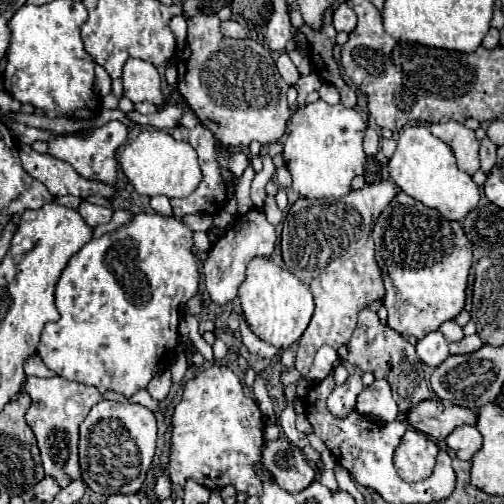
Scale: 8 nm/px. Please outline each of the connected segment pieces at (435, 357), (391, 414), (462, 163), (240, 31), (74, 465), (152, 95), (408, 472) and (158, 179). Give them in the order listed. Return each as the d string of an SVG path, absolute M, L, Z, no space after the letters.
M438 330L436 332L430 332L422 340L418 340L416 354L422 360L422 364L426 364L430 368L436 368L438 364L442 364L450 356L448 342L442 336L442 332L438 332Z
M374 380L374 384L358 396L356 410L376 424L394 422L398 418L398 406L392 398L390 384L386 380Z
M454 120L432 124L430 130L432 130L434 136L444 140L454 150L456 160L458 160L458 168L462 172L472 176L480 168L480 160L478 160L480 142L474 136L474 130L466 128L460 122L454 122Z
M234 20L222 22L222 34L228 36L228 38L246 38L246 36L248 36L246 28L242 28L242 26L240 26L238 22L234 22Z
M26 376L24 384L22 384L22 392L26 392L32 398L32 404L26 412L26 422L32 428L32 432L36 434L46 476L56 478L60 488L66 488L70 484L70 480L80 478L78 426L88 416L90 408L102 400L102 394L94 386L70 382L60 376L52 376L52 378Z
M130 58L124 64L124 96L128 96L132 102L150 102L154 106L160 106L164 102L162 94L162 80L154 64Z
M406 430L394 452L394 466L406 482L426 480L434 470L438 452L438 444L426 434L418 430Z
M142 130L134 142L126 144L118 162L134 190L142 196L164 194L168 198L184 198L190 196L202 182L196 150L186 142L174 140L164 130Z

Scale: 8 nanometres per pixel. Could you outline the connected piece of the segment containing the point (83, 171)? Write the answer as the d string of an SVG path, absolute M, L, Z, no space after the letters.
M112 120L112 122L96 128L88 138L82 138L80 134L64 134L64 136L58 136L56 140L52 140L48 144L50 146L48 152L54 158L60 158L64 162L70 162L80 176L84 176L88 180L98 180L98 182L104 182L104 184L114 186L114 182L116 182L116 150L126 140L128 140L128 128L122 122Z

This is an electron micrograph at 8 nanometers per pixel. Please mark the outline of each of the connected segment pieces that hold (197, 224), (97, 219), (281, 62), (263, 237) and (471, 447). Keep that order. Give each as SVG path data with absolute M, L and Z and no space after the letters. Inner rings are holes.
M190 214L190 216L184 216L182 222L184 222L190 230L202 230L202 232L214 230L212 216L210 216L210 214Z
M82 202L78 212L82 214L82 218L90 224L90 226L100 226L100 224L108 224L114 210L106 208L106 206L98 206L98 204L90 204L90 202Z
M282 52L282 54L280 54L280 58L278 58L276 66L278 66L278 72L280 72L280 76L286 80L286 84L288 84L288 86L294 86L294 84L298 82L300 74L298 74L296 66L292 64L292 60L288 58L288 54L286 54L286 52Z
M252 208L248 214L240 216L236 220L234 226L230 226L220 238L218 242L212 244L208 258L204 262L204 282L206 288L210 292L210 298L214 304L222 306L228 304L236 298L238 286L244 282L246 276L246 264L256 258L256 256L270 256L274 252L274 244L276 244L276 230L274 226L266 220L266 214L258 208Z
M460 426L446 438L448 448L456 452L460 460L472 460L474 452L482 448L482 434L474 426Z

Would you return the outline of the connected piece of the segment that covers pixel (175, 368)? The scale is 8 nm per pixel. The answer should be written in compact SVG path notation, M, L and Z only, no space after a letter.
M176 356L174 364L172 364L172 368L170 368L170 372L172 372L172 382L174 382L174 384L178 384L178 382L184 378L186 370L188 370L186 356Z

